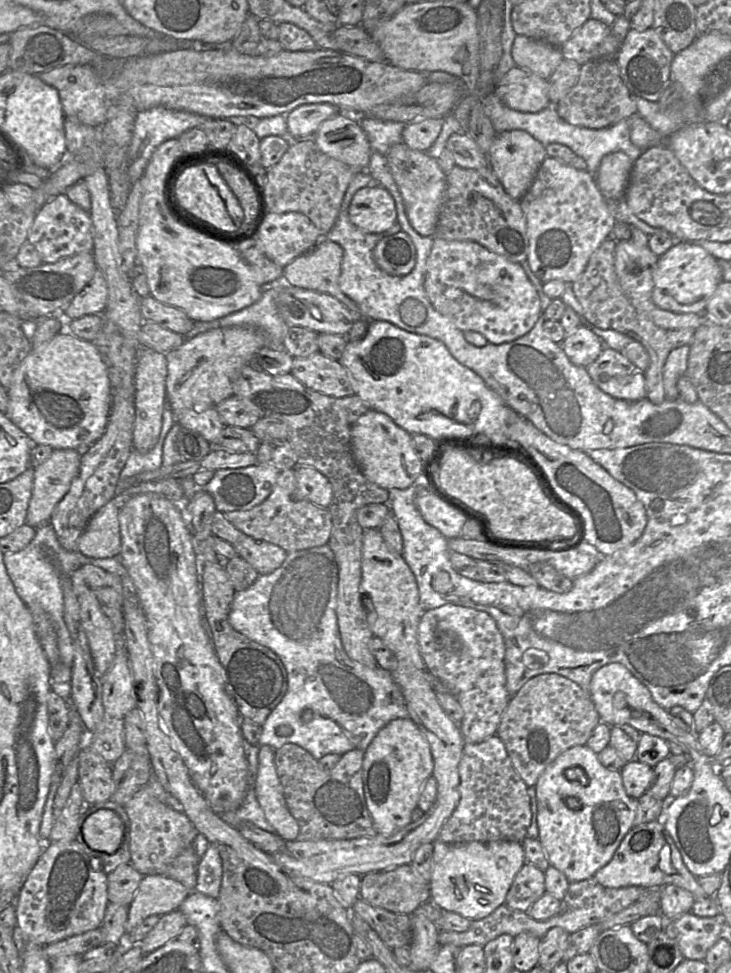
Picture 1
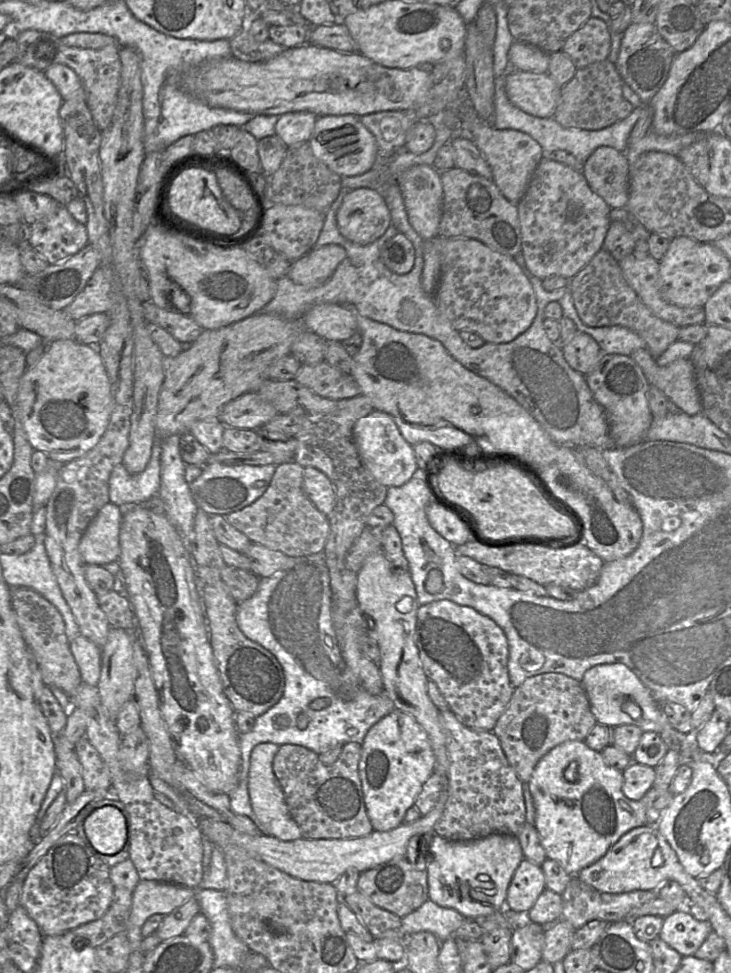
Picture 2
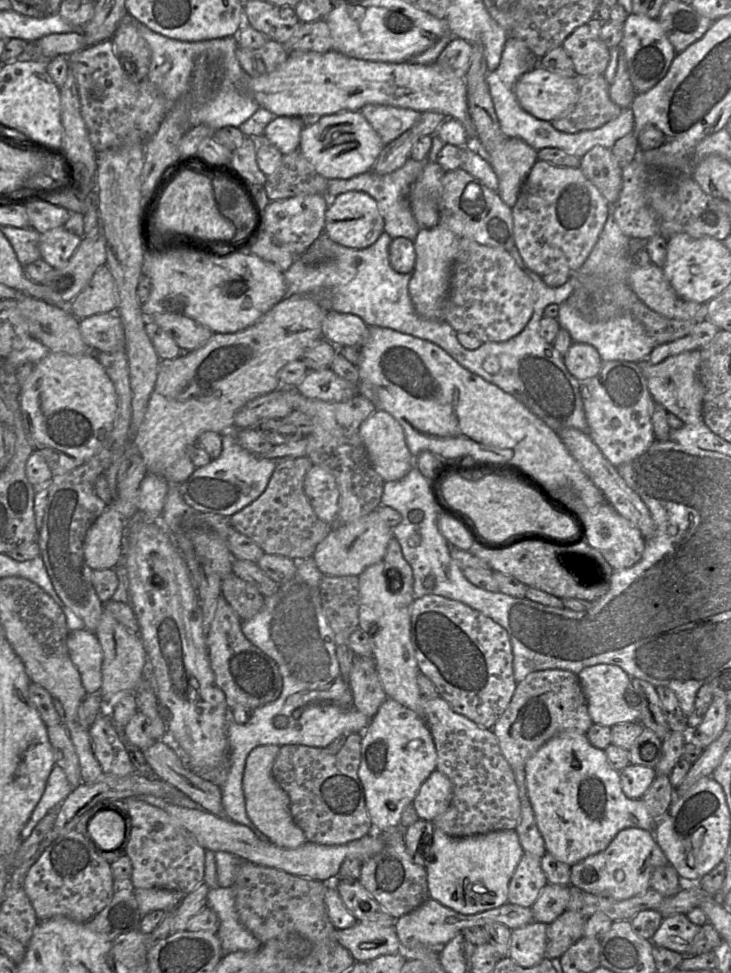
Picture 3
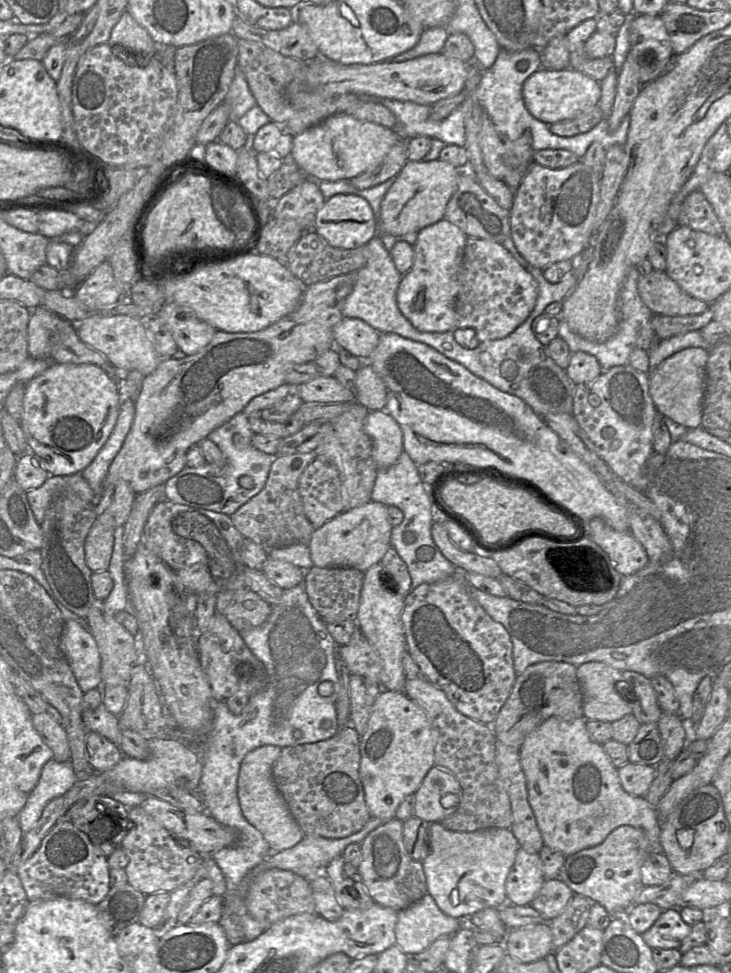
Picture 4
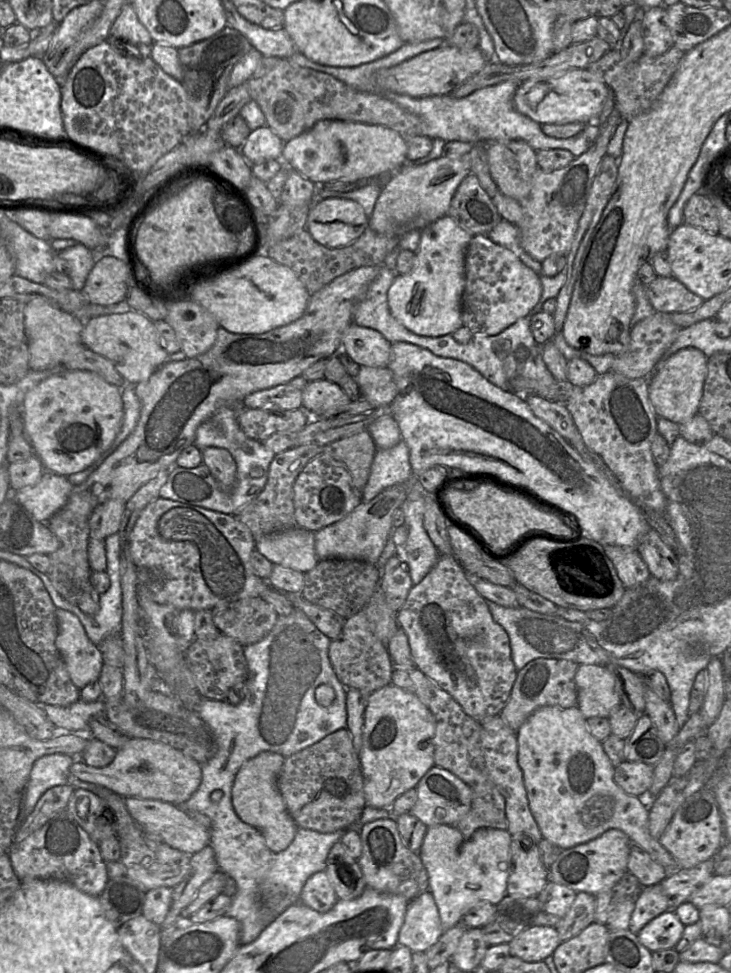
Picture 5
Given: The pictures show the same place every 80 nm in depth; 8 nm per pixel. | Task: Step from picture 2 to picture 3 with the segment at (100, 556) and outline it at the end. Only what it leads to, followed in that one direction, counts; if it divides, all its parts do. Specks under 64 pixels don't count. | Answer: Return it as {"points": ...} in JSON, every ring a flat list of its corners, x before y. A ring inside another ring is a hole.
{"points":[[107,508,88,529,83,543,84,559,92,570,114,568,122,554,124,526,119,513]]}

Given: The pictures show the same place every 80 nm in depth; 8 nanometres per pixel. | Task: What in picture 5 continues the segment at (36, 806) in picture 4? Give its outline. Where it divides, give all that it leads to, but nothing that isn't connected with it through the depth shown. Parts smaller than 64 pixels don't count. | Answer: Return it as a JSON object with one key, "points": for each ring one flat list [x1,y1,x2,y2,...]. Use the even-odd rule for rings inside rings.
{"points":[[62,753,44,755,34,762,28,783,22,792,19,822,32,812,48,789,68,783,72,763,73,757]]}

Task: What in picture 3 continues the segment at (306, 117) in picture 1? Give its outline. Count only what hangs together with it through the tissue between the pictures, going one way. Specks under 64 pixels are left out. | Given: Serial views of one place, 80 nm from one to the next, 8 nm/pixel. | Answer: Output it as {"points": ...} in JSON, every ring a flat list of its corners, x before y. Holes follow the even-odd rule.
{"points":[[276,116,264,129,263,138,276,146,283,155,298,149,305,126,301,117]]}

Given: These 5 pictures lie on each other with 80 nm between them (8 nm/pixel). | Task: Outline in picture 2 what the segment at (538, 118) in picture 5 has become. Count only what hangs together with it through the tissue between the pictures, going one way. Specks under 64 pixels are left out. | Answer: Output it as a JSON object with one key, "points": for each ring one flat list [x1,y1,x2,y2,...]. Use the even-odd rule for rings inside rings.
{"points":[[515,70,507,76,505,92,520,110,540,118,553,117,561,92,548,73]]}

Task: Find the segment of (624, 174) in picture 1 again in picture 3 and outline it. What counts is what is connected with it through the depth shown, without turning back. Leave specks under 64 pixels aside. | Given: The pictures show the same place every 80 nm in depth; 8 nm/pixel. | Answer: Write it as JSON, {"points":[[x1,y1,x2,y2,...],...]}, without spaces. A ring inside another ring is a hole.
{"points":[[594,146,581,158,580,169,610,206,616,204,622,188,623,169,610,149]]}

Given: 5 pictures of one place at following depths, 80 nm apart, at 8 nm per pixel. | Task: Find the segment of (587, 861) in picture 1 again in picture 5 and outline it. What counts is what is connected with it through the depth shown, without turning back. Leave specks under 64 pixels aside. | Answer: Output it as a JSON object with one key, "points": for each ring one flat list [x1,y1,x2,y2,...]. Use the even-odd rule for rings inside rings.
{"points":[[546,706,536,710,518,729,516,737,518,765,522,771,529,808,544,839,565,850,589,842,609,829,617,829,668,870,678,869,672,855,649,832,648,801,625,793,615,783,615,767,605,754,602,743,590,733,586,719,577,706]]}

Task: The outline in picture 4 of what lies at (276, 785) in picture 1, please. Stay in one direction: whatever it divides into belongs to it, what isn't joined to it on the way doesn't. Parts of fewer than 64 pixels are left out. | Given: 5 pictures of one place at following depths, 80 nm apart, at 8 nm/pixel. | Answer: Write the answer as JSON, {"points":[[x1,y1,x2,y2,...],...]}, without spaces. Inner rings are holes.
{"points":[[273,745,254,749,243,759,238,778,238,797,242,813,246,820,263,835,271,852,292,848,304,837,273,779,273,766,280,755,281,748]]}

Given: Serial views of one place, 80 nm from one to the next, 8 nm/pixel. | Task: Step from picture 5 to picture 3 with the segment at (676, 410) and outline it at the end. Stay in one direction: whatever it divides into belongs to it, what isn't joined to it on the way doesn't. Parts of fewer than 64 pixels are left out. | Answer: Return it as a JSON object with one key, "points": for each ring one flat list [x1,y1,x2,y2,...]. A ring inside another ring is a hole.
{"points":[[695,349,670,356,655,365,651,364,648,359,637,363,646,379,654,402,662,405,668,413,675,415,684,424,696,425,703,421,704,388,698,375,700,360,700,349]]}

